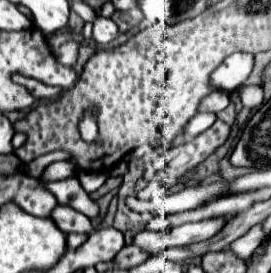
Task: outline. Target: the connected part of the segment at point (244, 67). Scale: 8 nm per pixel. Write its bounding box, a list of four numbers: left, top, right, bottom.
[210,53,254,93]

